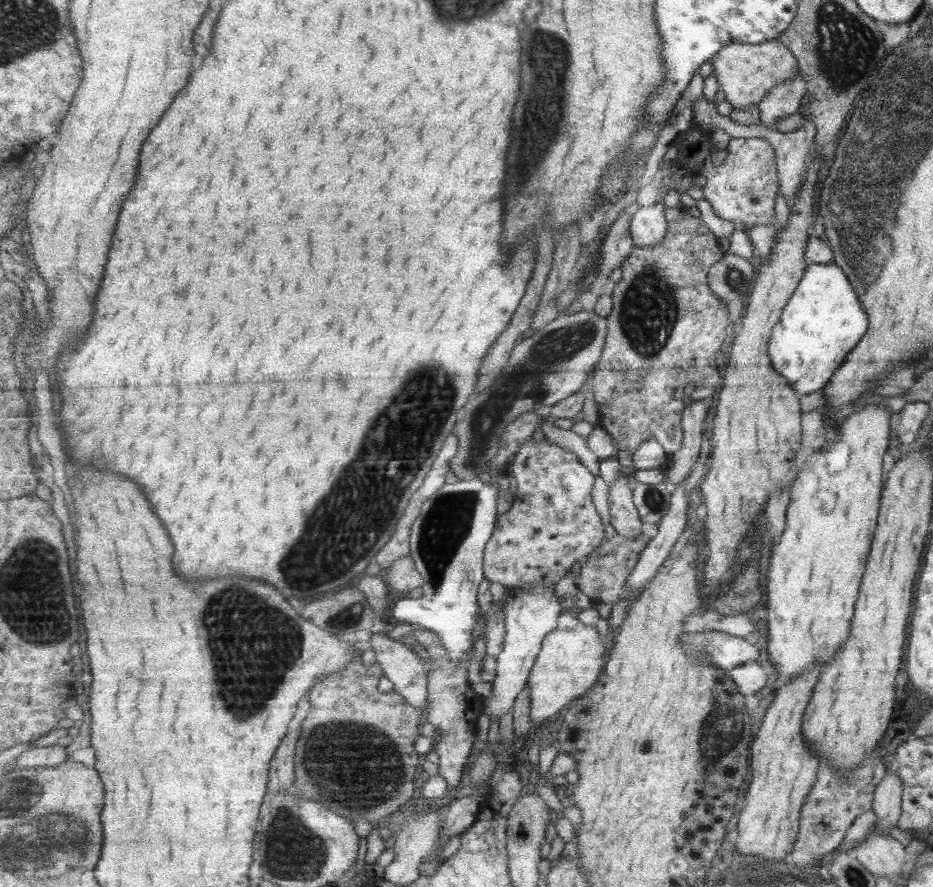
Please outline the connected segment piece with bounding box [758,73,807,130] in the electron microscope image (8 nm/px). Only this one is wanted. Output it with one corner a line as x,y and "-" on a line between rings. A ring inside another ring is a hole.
799,73
795,78
777,84
758,104
758,126
761,123
768,129
776,130
780,119
798,112
806,91
807,82

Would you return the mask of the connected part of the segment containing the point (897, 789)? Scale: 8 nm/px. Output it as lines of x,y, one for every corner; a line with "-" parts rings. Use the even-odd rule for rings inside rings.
884,774
878,783
873,796
873,810
877,817
876,829
889,834
892,827
897,826
901,812
902,781
895,774

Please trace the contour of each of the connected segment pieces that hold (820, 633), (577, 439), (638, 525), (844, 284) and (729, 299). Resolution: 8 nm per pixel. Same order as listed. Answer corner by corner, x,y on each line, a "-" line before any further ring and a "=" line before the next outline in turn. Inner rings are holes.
868,405
864,406
861,410
855,410
855,412
848,415
848,418
845,418
839,426
834,427
835,436
824,444
822,448
819,449
819,452
811,456
811,459
806,463
806,468
804,468
801,473
798,473
796,479
792,482
789,491
790,506
786,512
786,528
782,532
781,542
778,542
778,544
772,548
772,556
769,558
768,584
766,584
766,590
768,590
768,594
766,594
766,596
768,596
768,647
766,648
766,652
768,652
770,662
773,663
779,674
788,676
789,679
800,674
805,668
813,666
815,662
821,662
824,667
841,649
841,646
845,644
848,638
851,618
854,616
855,604
859,598
860,583
867,565
873,534
879,515
882,486
882,457
886,453
889,443
892,443
889,439
891,435
889,418
890,412
880,405
=
545,415
542,429
546,433
546,437
550,441
557,442
560,446
572,450
581,458
582,462
586,463
586,466
590,467
590,470
598,474
600,472
600,457
590,448
587,438
579,435
575,430
566,430
556,426
555,420
556,417
=
624,468
610,493
613,526
628,538
640,538
645,531
645,522
635,503
635,486
633,470
=
808,263
790,301
772,330
768,354
774,370
802,395
823,390
844,357
868,330
868,315
848,277
834,264
=
727,251
721,261
714,263
709,271
709,286
714,295
718,296
718,299
725,300
728,306
736,301
746,303
748,296
752,293
752,287
754,287
754,268
751,261

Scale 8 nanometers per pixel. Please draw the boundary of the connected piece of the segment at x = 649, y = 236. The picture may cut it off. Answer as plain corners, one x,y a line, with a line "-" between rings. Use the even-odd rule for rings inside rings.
656,203
651,207
636,209
631,233
639,248
656,246
665,239
669,231
666,209
667,206
664,203

